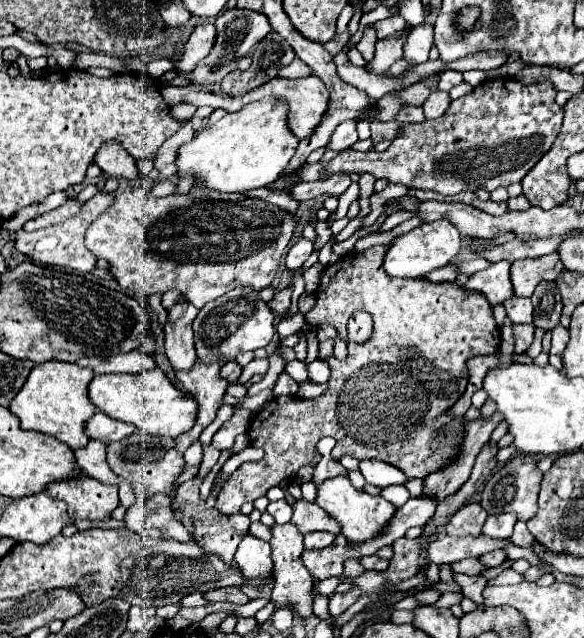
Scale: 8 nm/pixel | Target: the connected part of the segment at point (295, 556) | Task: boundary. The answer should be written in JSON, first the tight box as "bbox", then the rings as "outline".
{"bbox":[269,523,315,621],"outline":[[[285,523],[285,525],[271,525],[271,539],[269,539],[269,545],[271,545],[271,557],[273,557],[273,563],[275,563],[275,571],[273,571],[273,579],[275,579],[275,587],[273,587],[273,595],[271,595],[271,601],[281,607],[281,605],[291,605],[299,617],[303,621],[307,621],[307,617],[311,615],[313,611],[313,597],[311,597],[311,589],[313,589],[313,583],[315,579],[311,577],[311,573],[305,569],[305,565],[301,565],[301,551],[305,549],[303,547],[303,535],[299,533],[297,527],[293,527],[291,523]]]}

